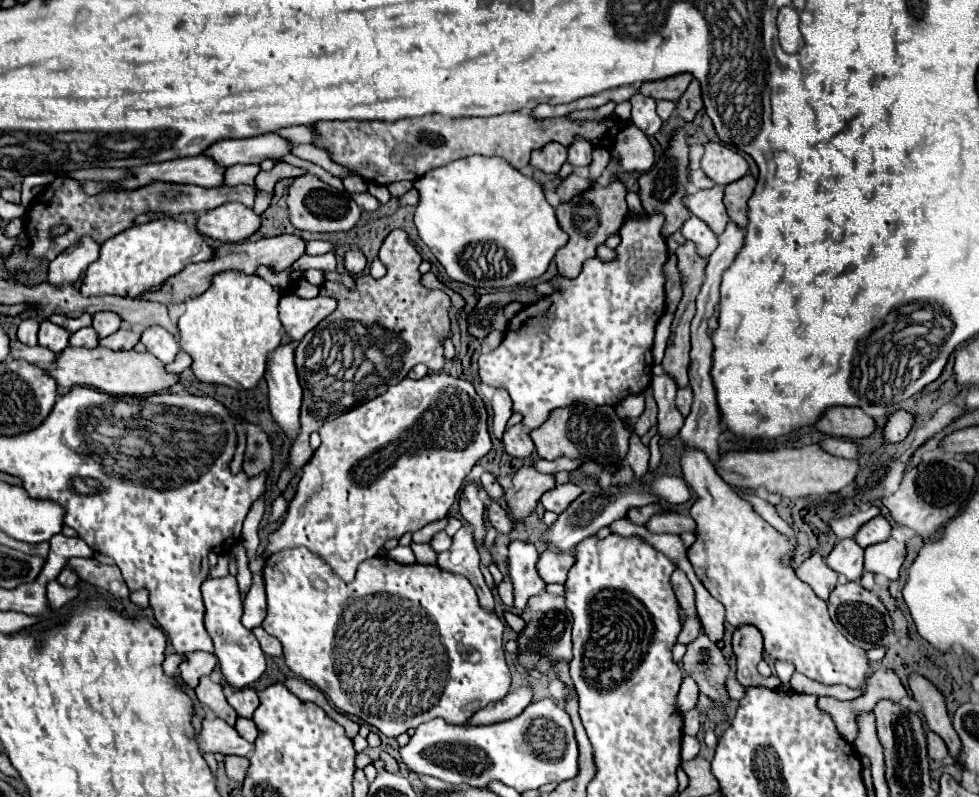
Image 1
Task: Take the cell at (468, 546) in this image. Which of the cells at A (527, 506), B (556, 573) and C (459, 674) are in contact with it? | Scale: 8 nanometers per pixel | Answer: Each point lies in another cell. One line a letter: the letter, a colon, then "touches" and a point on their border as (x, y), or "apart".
A: apart
B: apart
C: touches (469, 583)

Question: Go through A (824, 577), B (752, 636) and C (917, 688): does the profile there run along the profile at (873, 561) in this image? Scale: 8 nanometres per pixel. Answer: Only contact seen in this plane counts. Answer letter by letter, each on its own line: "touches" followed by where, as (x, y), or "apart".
A: apart
B: apart
C: apart

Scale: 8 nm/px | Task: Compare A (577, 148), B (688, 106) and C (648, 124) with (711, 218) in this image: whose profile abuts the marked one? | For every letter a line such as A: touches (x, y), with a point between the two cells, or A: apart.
A: apart
B: apart
C: apart

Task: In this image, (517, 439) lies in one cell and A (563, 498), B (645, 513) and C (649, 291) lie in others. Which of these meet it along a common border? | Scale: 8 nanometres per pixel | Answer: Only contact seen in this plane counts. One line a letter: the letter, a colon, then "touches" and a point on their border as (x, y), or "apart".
A: apart
B: apart
C: touches (524, 426)

